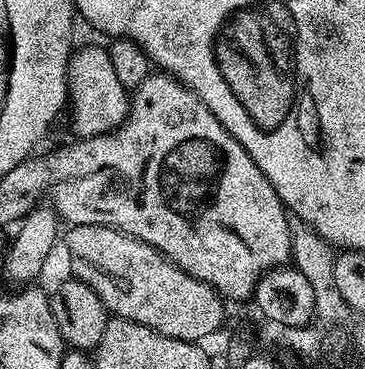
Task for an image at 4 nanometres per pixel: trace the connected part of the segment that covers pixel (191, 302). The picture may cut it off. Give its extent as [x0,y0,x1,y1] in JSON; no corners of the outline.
[63,225,226,343]

